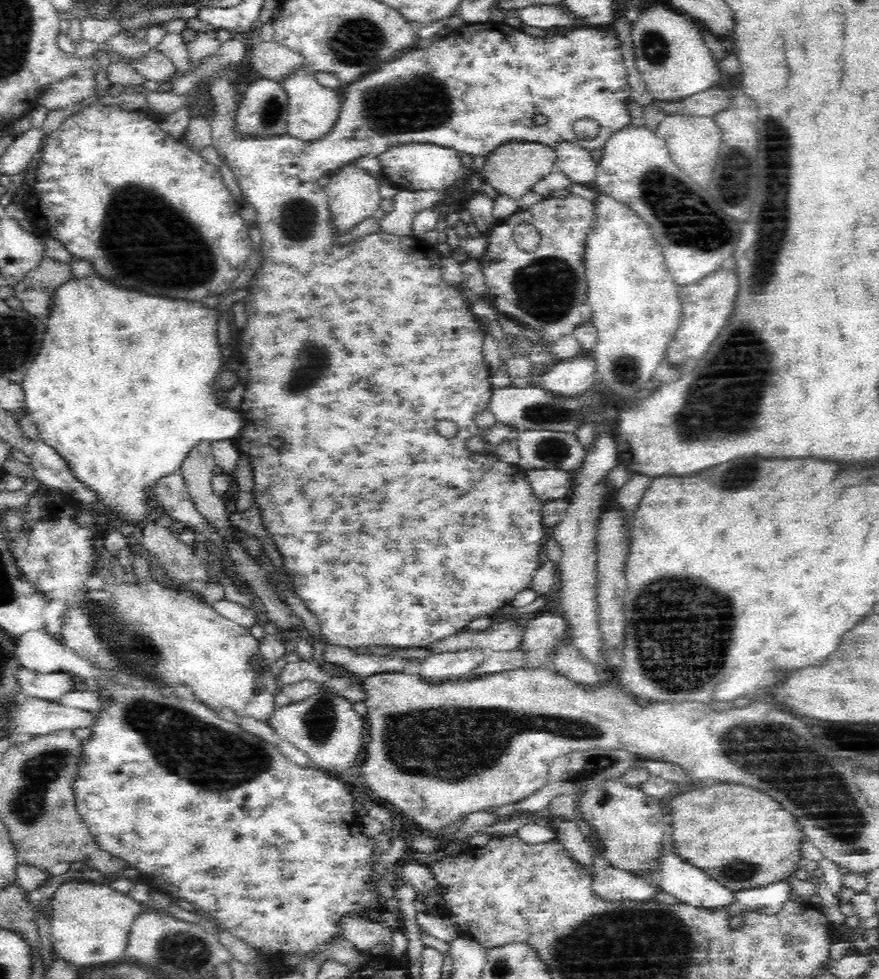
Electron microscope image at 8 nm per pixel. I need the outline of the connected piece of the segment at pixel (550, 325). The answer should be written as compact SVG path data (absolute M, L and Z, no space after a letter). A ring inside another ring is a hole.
M564 193L548 196L527 209L513 213L485 234L488 240L487 250L477 261L482 267L490 300L500 314L515 319L524 330L528 328L540 336L538 342L532 342L530 338L516 334L511 341L515 347L528 352L531 370L537 375L561 361L552 351L554 342L563 336L572 335L579 326L592 320L593 312L587 302L587 280L583 265L585 234L592 221L593 203L582 196ZM520 224L532 224L540 232L540 243L534 252L526 252L516 245L512 232Z

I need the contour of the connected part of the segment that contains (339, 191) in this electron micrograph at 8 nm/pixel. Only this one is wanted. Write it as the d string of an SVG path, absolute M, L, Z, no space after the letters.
M354 164L342 165L330 173L330 182L325 187L325 194L328 197L329 209L336 229L340 232L348 232L356 224L372 217L383 199L379 194L380 183L374 174Z

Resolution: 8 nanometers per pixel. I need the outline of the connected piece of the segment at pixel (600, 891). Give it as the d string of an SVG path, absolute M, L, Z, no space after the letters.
M608 867L592 876L592 895L606 902L643 902L655 899L661 892L648 879L632 875L632 872Z

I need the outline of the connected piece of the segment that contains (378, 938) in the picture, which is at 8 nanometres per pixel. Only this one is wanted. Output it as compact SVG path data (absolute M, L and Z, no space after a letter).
M346 912L337 920L338 936L334 936L334 941L350 941L362 953L372 950L376 944L391 944L395 931L376 924L368 915Z

